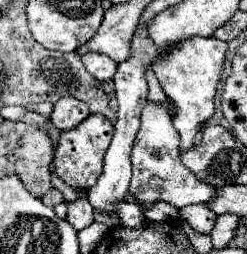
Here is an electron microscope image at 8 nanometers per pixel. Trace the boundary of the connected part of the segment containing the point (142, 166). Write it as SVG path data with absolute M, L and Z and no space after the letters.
M147 101L141 113L141 127L133 143L131 151L133 163L133 179L131 179L131 193L143 207L153 207L159 201L165 201L177 209L195 203L207 203L215 197L215 189L197 181L197 177L181 163L179 159L179 133L173 127L169 111L153 101Z

